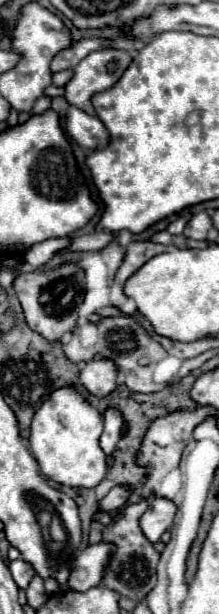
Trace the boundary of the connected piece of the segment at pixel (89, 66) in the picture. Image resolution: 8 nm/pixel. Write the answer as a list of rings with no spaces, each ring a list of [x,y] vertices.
[[[99,50],[91,52],[75,66],[75,76],[65,86],[65,98],[69,104],[81,108],[87,114],[95,114],[91,96],[109,90],[131,64],[131,56],[125,50]]]

